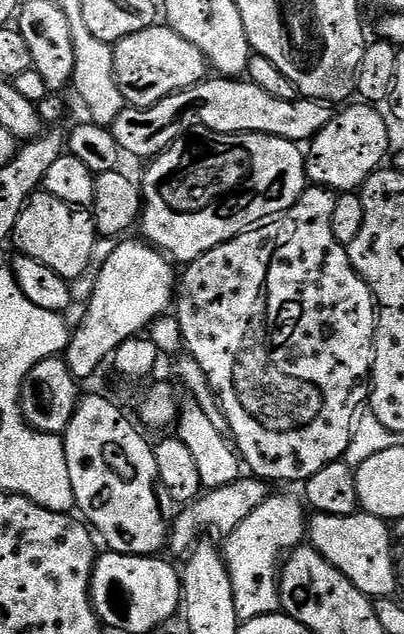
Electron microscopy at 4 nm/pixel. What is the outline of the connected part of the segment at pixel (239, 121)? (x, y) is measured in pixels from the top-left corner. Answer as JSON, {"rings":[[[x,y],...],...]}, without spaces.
{"rings":[[[245,78],[206,79],[193,88],[176,92],[174,96],[163,98],[149,108],[127,106],[115,118],[111,131],[122,153],[129,156],[149,156],[156,158],[182,136],[194,130],[204,129],[206,133],[261,132],[265,136],[278,136],[294,142],[312,141],[335,112],[328,103],[308,98],[280,100],[271,98],[259,86]]]}

